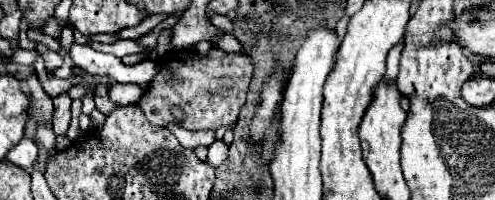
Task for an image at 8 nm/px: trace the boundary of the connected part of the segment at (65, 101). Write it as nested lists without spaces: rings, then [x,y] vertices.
[[[67,92],[53,98],[53,132],[67,134],[71,122],[71,96]]]

